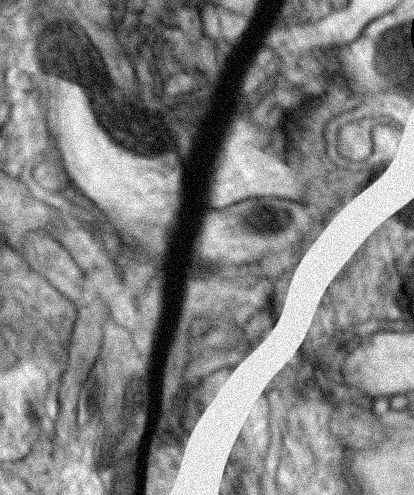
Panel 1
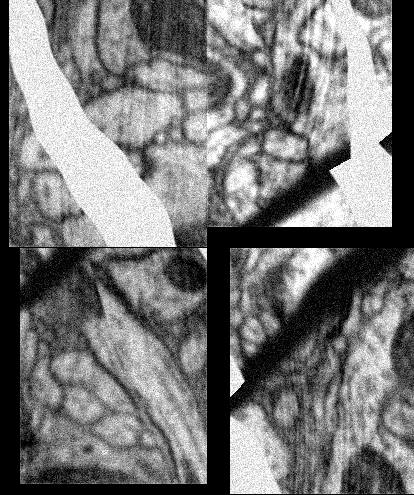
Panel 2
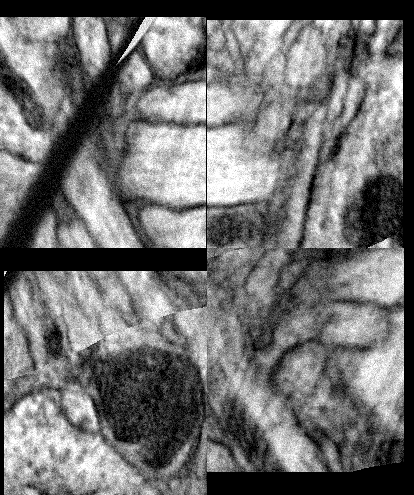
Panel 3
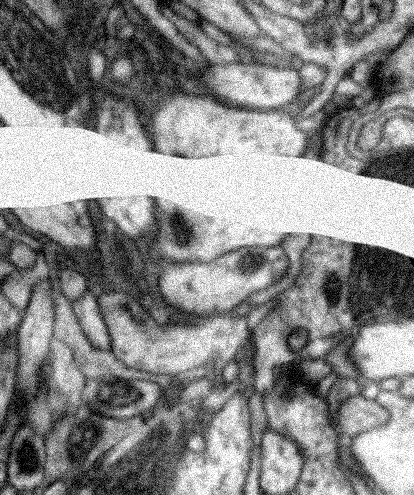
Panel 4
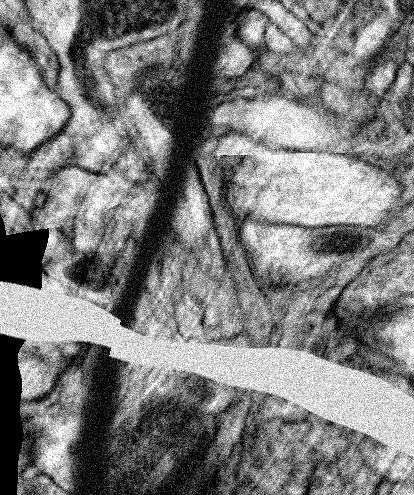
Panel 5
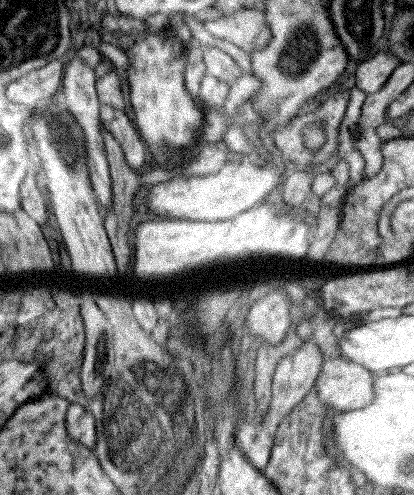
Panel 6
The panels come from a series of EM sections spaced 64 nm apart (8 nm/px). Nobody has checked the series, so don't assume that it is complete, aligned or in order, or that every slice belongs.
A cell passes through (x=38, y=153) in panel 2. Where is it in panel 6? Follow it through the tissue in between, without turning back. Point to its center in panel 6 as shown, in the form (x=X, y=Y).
(x=402, y=342)

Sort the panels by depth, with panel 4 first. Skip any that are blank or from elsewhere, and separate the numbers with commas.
4, 1, 5, 6, 3, 2

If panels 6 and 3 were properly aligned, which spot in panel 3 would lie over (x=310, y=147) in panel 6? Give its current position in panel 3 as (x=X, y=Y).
(x=298, y=69)

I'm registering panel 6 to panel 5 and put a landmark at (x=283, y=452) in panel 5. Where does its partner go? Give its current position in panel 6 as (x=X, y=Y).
(x=253, y=408)

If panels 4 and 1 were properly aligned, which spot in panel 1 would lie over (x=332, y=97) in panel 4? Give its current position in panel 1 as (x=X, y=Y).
(x=293, y=88)

